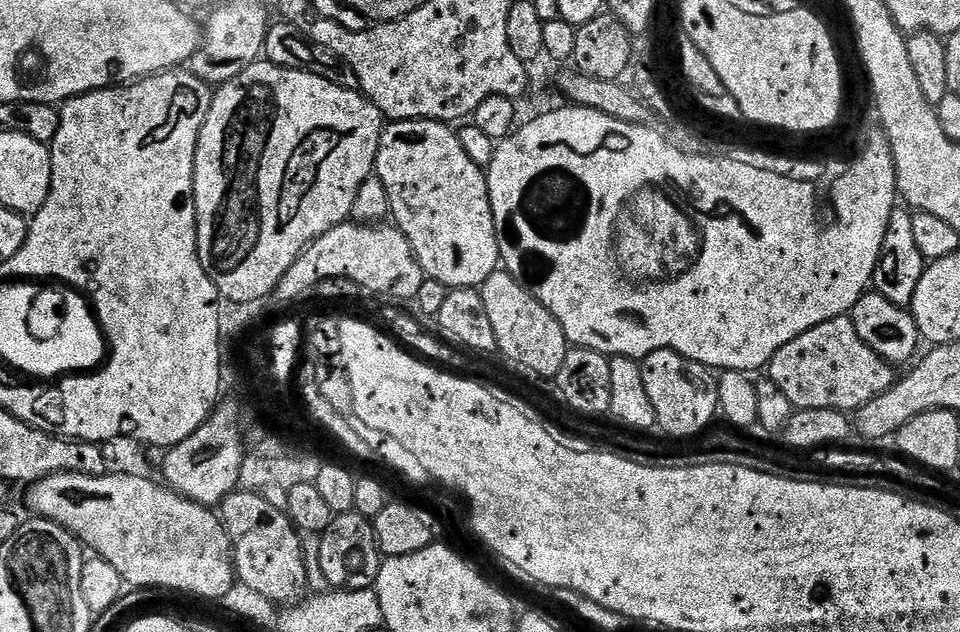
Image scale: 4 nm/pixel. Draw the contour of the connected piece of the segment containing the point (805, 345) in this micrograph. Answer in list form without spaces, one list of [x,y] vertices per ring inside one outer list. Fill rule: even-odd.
[[[847,315],[830,318],[830,322],[822,322],[822,326],[798,334],[794,342],[786,342],[786,346],[782,346],[768,363],[766,376],[778,386],[778,390],[782,390],[782,394],[786,394],[786,398],[790,398],[793,409],[833,408],[852,414],[866,406],[866,402],[878,398],[878,394],[890,390],[894,382],[892,372],[893,365],[874,354],[874,350],[858,338],[852,317]]]

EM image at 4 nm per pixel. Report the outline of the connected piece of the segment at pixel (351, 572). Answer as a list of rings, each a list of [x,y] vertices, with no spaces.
[[[358,511],[337,512],[333,515],[330,526],[319,533],[318,539],[318,562],[322,566],[322,574],[329,589],[353,592],[375,585],[380,573],[382,553],[376,537],[376,525],[369,517]]]

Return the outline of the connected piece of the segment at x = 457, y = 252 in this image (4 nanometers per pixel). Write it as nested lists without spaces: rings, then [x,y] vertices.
[[[439,120],[391,121],[380,136],[374,174],[382,182],[382,186],[386,186],[386,194],[390,198],[390,206],[392,207],[390,213],[391,219],[394,221],[395,227],[399,228],[400,233],[410,242],[410,246],[422,266],[425,277],[430,280],[442,282],[449,290],[454,288],[479,288],[480,285],[486,282],[486,278],[490,278],[490,274],[494,274],[502,264],[500,251],[498,250],[498,234],[494,226],[494,214],[490,206],[488,177],[485,169],[474,166],[474,162],[470,162],[470,157],[466,154],[466,150],[462,150],[462,142],[460,141],[459,135],[455,131],[451,132],[448,128],[451,127],[447,123]]]

